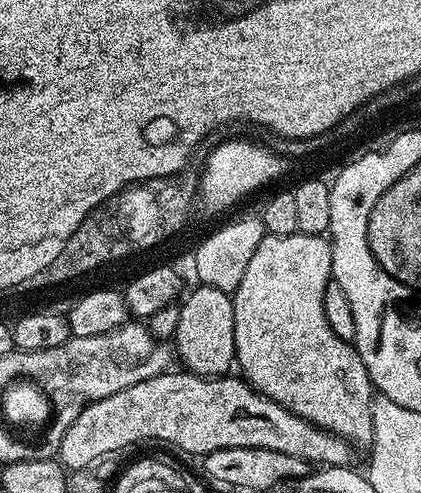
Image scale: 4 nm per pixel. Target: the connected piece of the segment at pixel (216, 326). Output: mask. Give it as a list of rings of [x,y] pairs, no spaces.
[[[197,284],[196,290],[185,296],[179,302],[180,314],[178,325],[174,336],[174,353],[181,361],[183,368],[189,373],[197,373],[199,377],[218,377],[229,372],[233,368],[236,359],[236,348],[234,347],[234,307],[232,298],[227,293],[218,291],[218,287]]]

